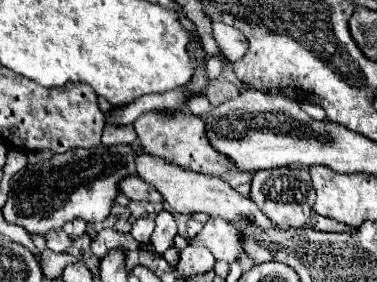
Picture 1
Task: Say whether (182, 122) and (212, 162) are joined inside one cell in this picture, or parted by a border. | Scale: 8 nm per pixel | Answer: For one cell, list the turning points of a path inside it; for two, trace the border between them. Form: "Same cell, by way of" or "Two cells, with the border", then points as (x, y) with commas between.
Same cell, by way of (207, 152)

